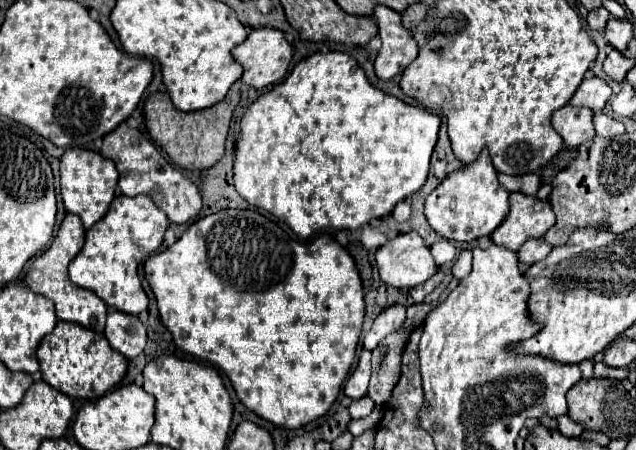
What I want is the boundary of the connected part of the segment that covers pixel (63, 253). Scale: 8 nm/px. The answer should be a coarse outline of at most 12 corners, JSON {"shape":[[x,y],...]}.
{"shape":[[67,213],[25,283],[55,303],[59,319],[103,333],[107,305],[71,283],[67,267],[85,229]]}

